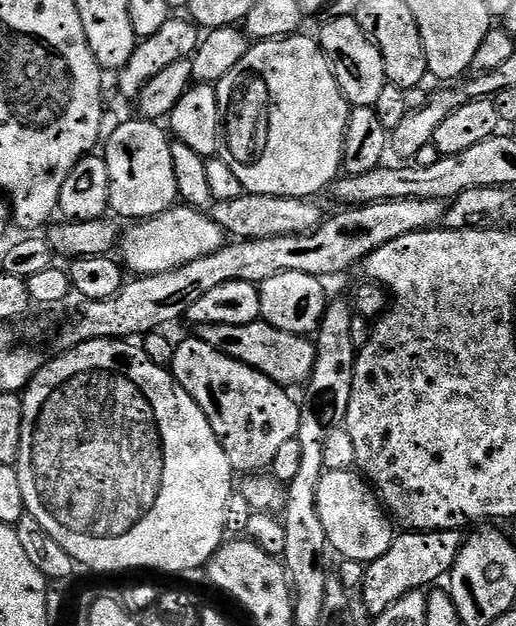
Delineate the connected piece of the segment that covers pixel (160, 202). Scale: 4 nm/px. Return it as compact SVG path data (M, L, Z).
M122 120L119 131L104 142L103 156L107 175L111 175L109 208L121 217L133 217L134 222L154 217L178 204L175 187L175 166L171 164L171 137L156 120Z

